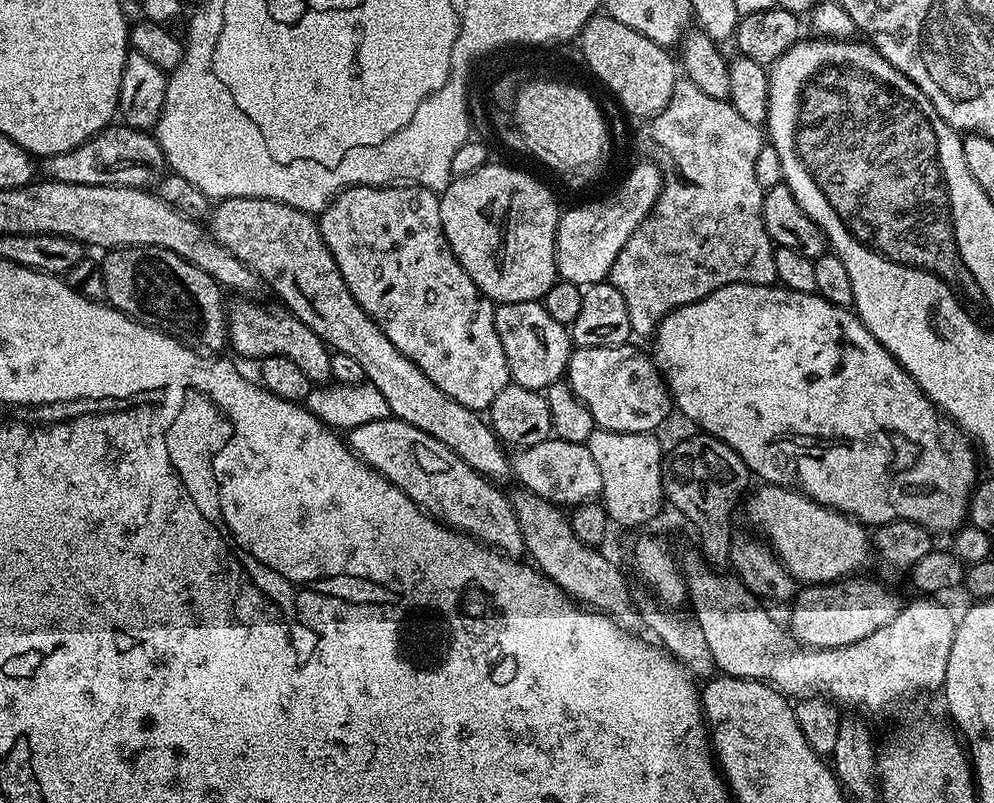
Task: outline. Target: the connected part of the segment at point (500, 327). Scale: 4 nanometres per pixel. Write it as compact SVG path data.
M541 301L499 305L496 308L496 329L506 354L511 383L538 392L547 390L567 373L568 360L574 351L569 329L562 322L554 322L554 318L546 314Z

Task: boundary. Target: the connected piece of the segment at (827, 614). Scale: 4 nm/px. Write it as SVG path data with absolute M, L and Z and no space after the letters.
M845 578L834 584L810 584L801 587L791 601L792 613L787 627L797 644L805 648L841 648L862 642L886 622L894 622L902 607L890 589L876 580Z

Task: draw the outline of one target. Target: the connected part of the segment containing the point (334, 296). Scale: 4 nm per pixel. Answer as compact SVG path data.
M243 196L219 201L211 209L206 227L213 239L226 250L230 250L234 258L243 262L263 283L265 280L276 291L276 296L280 299L277 301L295 314L303 324L310 326L310 330L318 334L318 338L322 338L329 349L350 354L350 358L355 358L361 364L365 381L373 384L382 393L382 398L386 398L386 406L390 406L395 419L410 422L410 426L418 426L418 430L426 430L426 434L450 446L450 450L454 450L454 454L462 458L462 462L466 462L475 472L489 480L501 482L500 480L509 479L509 453L492 431L489 421L481 413L462 406L462 402L454 402L454 398L442 394L442 390L438 390L438 386L434 386L434 382L430 382L430 378L426 378L426 374L422 374L422 370L418 370L418 366L414 366L414 362L410 362L410 358L406 358L406 354L402 354L398 346L394 346L394 342L390 342L384 331L358 306L322 238L320 225L313 213L286 206L282 202Z

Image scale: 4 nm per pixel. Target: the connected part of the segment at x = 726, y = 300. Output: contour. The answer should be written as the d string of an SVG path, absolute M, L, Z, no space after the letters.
M727 284L692 304L674 310L656 327L652 342L650 352L655 359L656 369L668 386L675 411L680 411L690 423L697 424L701 433L726 442L726 446L733 448L744 459L749 473L756 475L757 472L761 481L795 486L811 500L825 504L835 512L843 512L865 526L909 520L933 533L948 534L965 523L968 501L972 499L972 490L978 483L976 464L972 461L977 459L978 452L973 441L936 407L936 403L923 392L918 382L914 382L908 371L878 342L878 338L866 330L855 311L834 306L815 292L795 292L770 284Z

